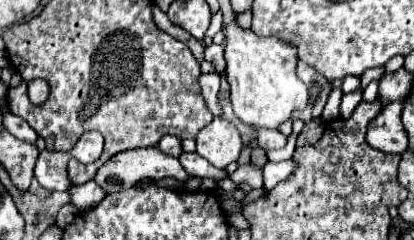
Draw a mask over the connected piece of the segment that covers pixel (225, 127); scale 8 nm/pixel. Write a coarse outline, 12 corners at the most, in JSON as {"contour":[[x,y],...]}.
{"contour":[[214,118],[196,136],[196,152],[216,168],[238,160],[242,138]]}

